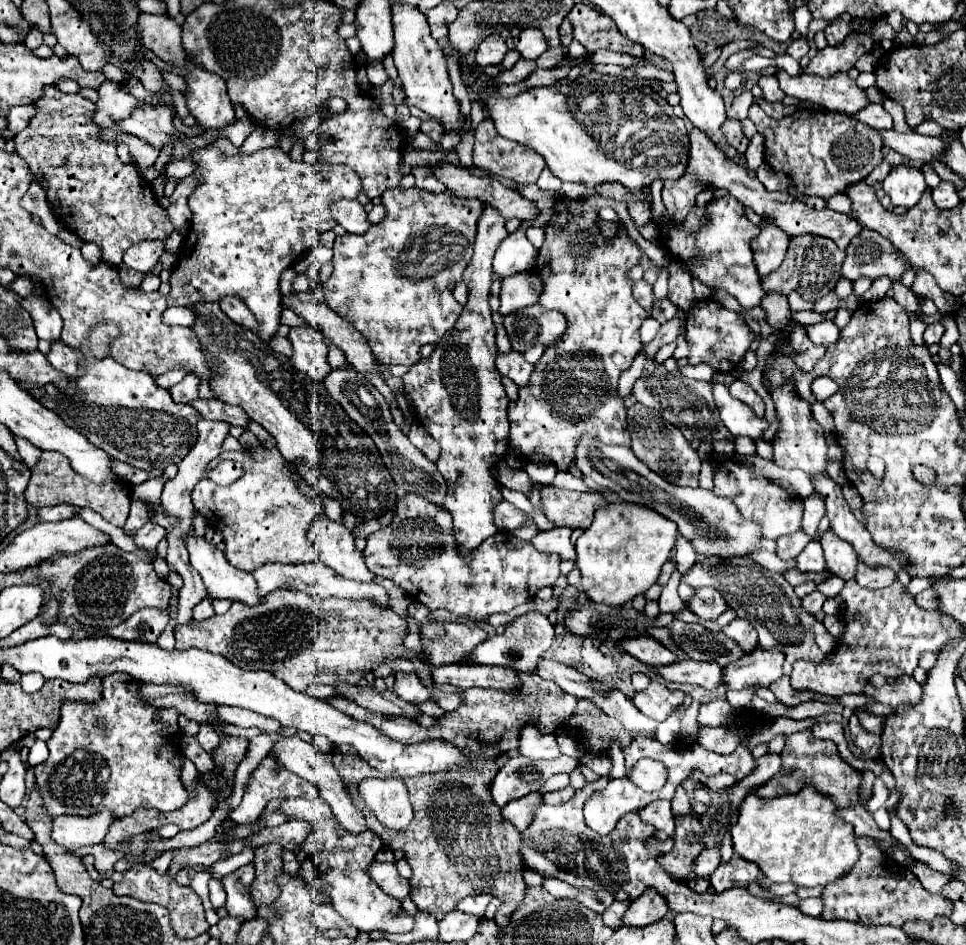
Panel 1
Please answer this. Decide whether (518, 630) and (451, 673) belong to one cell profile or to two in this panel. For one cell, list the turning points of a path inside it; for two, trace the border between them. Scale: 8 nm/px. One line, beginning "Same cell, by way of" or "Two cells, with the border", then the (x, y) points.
Two cells, with the border (466, 661), (475, 665), (485, 664), (513, 668), (520, 675)

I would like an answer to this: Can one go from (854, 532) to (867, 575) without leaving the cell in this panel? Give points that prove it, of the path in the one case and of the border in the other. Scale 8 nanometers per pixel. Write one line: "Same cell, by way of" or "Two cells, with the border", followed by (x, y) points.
Two cells, with the border (859, 559), (862, 559), (864, 562), (866, 562), (866, 564), (869, 564), (870, 566), (889, 566), (893, 571), (896, 571), (897, 573)

